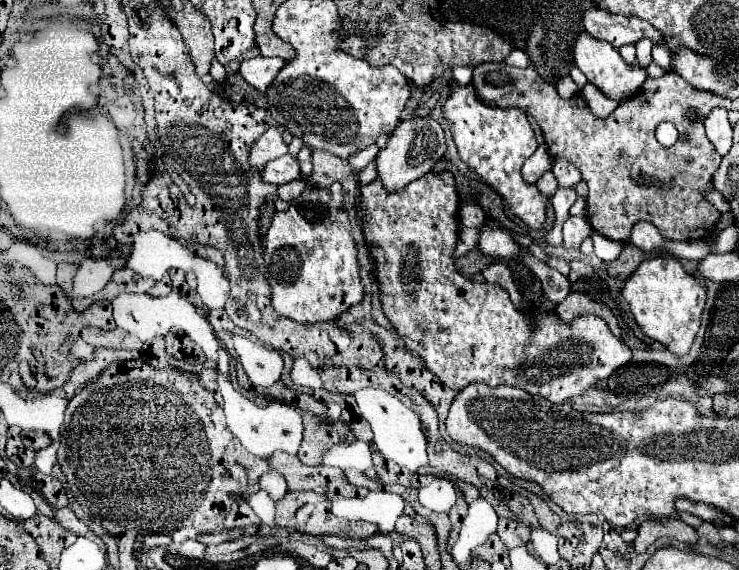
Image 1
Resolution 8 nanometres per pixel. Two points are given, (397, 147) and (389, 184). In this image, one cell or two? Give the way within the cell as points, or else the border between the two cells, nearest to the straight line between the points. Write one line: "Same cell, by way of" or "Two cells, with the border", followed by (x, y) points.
Same cell, by way of (395, 166)

